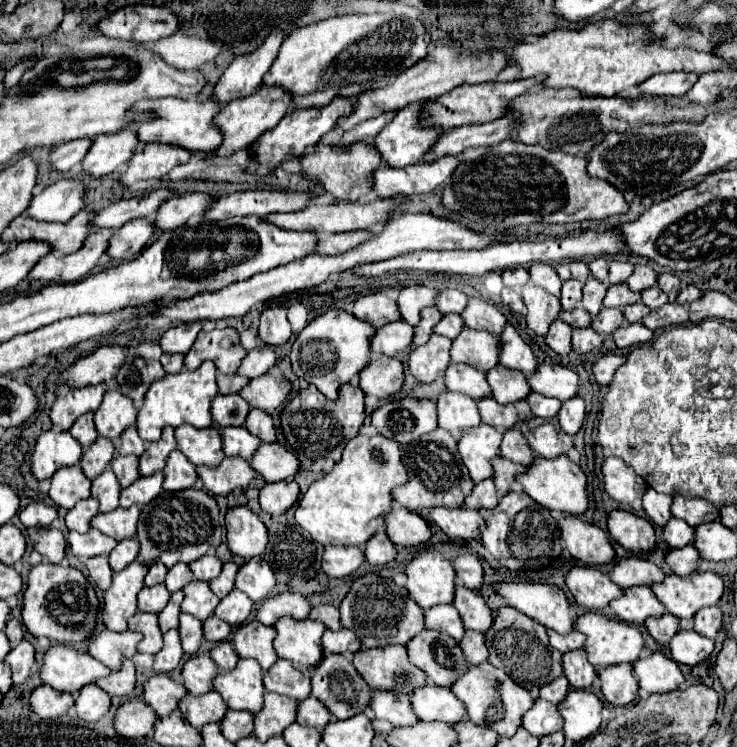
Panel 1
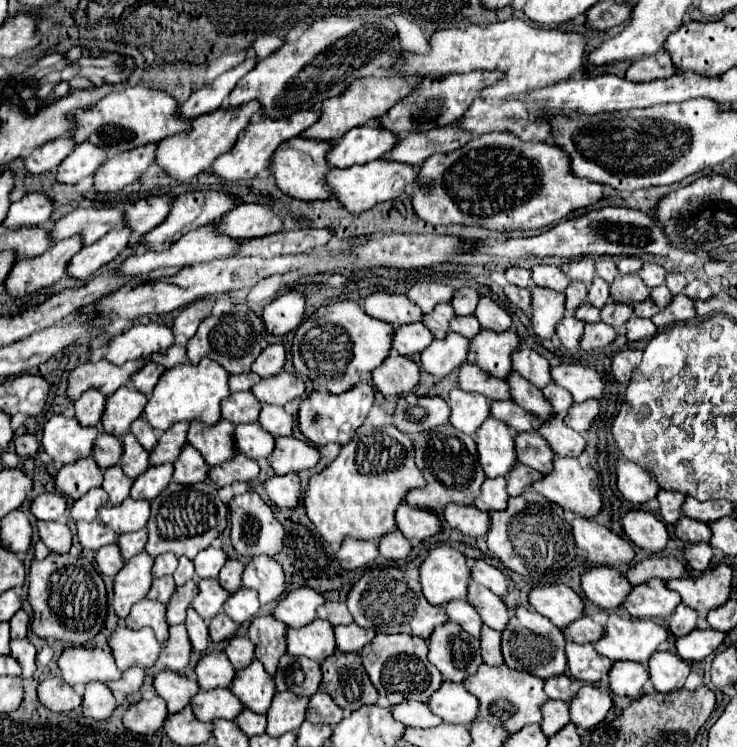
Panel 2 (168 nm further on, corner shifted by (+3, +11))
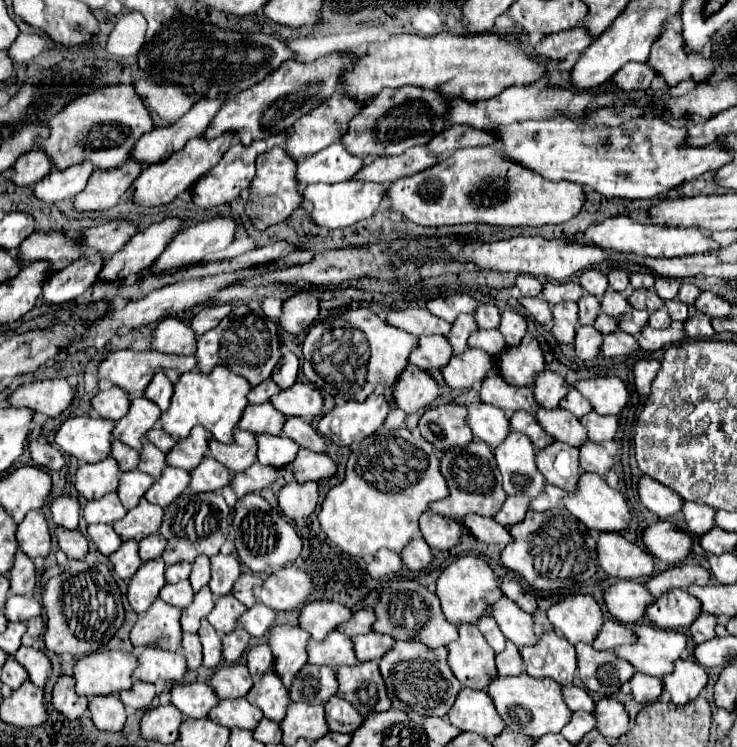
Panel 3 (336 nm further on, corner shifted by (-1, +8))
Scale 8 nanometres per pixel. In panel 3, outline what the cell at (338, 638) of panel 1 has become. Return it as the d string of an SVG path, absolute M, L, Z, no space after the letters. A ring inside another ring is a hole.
M369 633L369 635L357 635L353 643L355 643L355 655L363 663L363 661L381 659L385 651L389 651L395 645L395 639L381 633Z

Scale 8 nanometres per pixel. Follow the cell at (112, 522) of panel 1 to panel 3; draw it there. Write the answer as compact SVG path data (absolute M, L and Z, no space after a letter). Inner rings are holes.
M141 499L141 503L135 509L127 511L123 519L113 523L113 529L117 531L119 537L123 537L123 541L129 539L141 541L143 537L157 533L161 521L163 521L163 509L149 503L147 499Z

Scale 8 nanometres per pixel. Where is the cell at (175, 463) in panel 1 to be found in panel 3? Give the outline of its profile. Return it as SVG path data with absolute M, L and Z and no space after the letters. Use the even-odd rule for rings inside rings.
M205 457L199 467L191 471L191 485L189 489L193 493L209 493L209 491L221 491L227 487L233 479L233 473L221 465L219 461L213 461L211 457Z

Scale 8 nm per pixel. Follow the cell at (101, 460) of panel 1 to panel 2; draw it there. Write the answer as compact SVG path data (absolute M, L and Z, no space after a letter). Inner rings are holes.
M103 432L95 440L91 456L103 470L109 466L115 466L119 464L119 458L121 458L121 442L117 440L117 436L109 436Z

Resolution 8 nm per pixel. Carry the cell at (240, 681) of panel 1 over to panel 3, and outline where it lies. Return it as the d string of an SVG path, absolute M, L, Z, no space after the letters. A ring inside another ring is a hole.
M267 671L261 679L255 681L253 691L249 691L247 701L257 705L263 715L275 723L281 723L287 715L287 707L291 703L289 691L281 683L275 671Z

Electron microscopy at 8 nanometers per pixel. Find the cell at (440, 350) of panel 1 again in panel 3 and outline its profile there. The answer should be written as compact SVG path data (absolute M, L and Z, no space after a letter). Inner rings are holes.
M469 347L465 355L455 355L441 373L451 389L471 389L473 383L481 383L495 367L497 361L493 355Z

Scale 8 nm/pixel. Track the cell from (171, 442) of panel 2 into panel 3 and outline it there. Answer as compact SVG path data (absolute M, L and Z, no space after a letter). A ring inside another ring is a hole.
M195 427L189 439L179 441L177 447L173 447L173 451L167 453L167 465L187 471L195 469L201 463L201 459L207 455L209 441L211 441L211 433L205 431L203 427Z

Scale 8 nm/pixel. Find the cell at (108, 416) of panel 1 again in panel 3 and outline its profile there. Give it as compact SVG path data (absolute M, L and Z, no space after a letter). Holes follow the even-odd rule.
M145 397L133 399L129 413L123 419L117 421L113 437L139 451L141 449L141 439L145 437L147 431L153 429L159 415L161 415L161 411L153 401L149 401Z

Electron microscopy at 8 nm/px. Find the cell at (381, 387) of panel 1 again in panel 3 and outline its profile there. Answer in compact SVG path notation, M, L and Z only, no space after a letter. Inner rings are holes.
M413 365L407 367L405 375L401 375L393 391L397 407L401 407L407 415L431 407L439 395L441 391L433 377L429 377L429 373L421 369L415 369Z

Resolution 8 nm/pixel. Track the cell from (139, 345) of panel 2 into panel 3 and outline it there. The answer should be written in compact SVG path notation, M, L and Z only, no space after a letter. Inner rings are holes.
M165 317L153 335L153 347L161 353L175 353L175 355L193 355L197 351L197 335L193 329L179 321L177 317Z

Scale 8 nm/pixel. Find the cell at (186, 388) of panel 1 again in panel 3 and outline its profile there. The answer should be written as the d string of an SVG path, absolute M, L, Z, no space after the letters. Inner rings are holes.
M215 367L209 375L201 375L199 371L191 371L181 375L175 383L175 393L171 399L171 407L167 413L161 415L161 427L169 431L169 435L177 439L185 439L195 425L203 425L207 431L213 433L213 439L221 443L233 443L233 429L237 427L245 407L247 407L247 393L251 385L241 375L235 375L227 367Z

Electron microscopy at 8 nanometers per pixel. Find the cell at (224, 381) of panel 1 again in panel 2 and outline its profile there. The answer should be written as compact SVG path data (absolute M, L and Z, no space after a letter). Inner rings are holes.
M247 372L247 374L231 374L229 376L229 388L233 392L237 390L251 390L253 384L257 384L259 376L255 372Z

